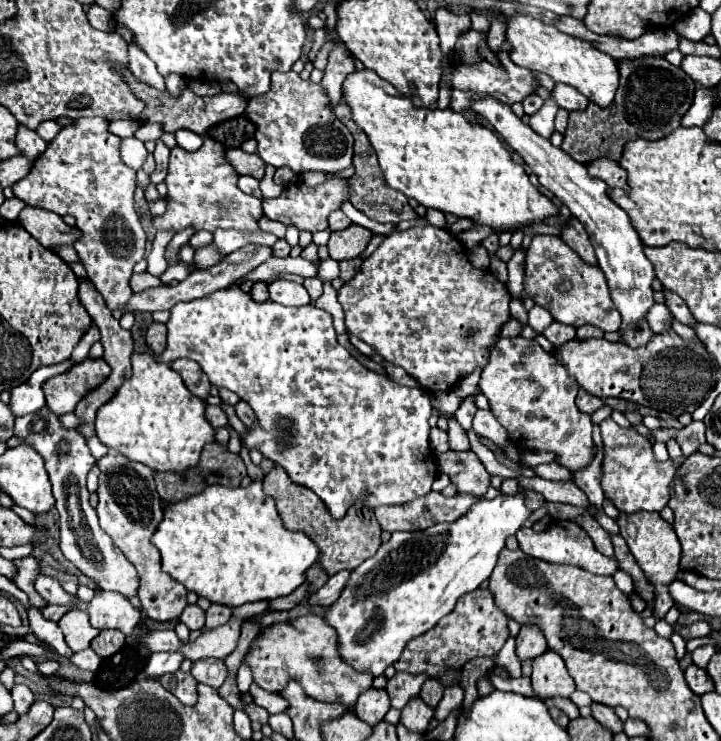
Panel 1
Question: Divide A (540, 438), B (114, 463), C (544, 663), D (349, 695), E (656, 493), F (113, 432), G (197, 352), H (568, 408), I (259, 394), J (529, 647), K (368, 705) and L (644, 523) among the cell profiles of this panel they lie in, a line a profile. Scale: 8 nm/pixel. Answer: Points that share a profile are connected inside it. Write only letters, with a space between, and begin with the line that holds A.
A H
B
C
D
E
F
G I
J
K
L

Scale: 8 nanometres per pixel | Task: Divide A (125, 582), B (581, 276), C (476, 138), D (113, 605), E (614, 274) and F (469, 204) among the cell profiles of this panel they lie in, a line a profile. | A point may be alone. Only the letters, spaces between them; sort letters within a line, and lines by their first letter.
A
B
C F
D
E

